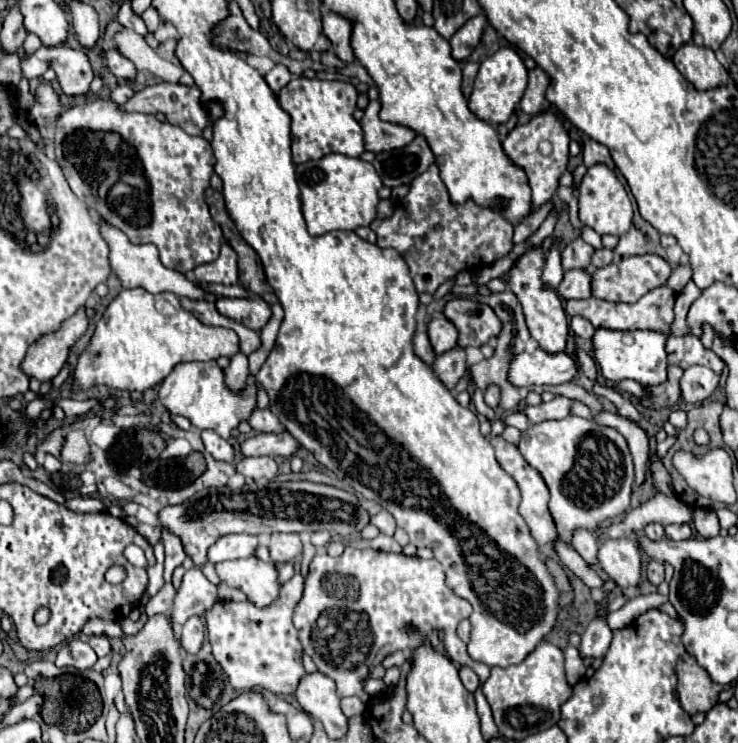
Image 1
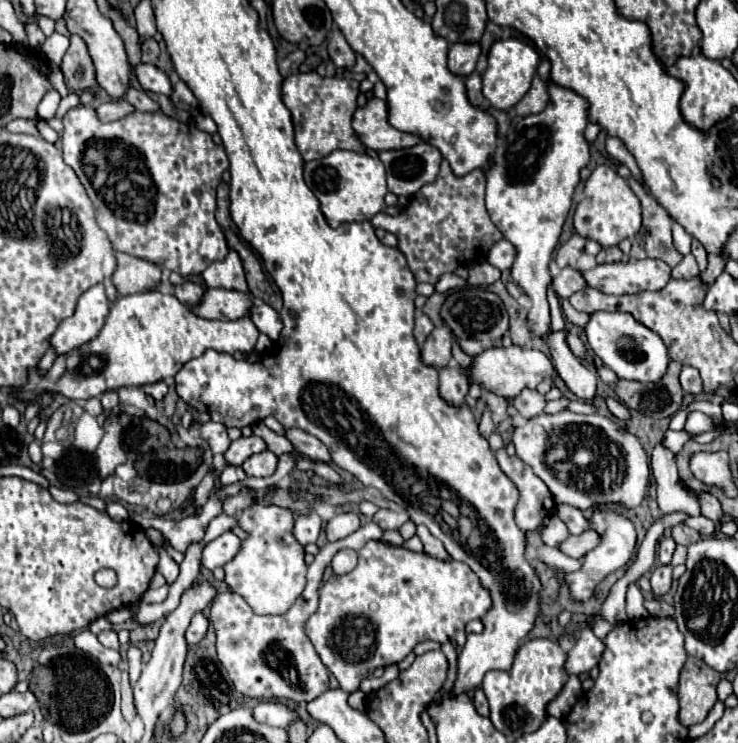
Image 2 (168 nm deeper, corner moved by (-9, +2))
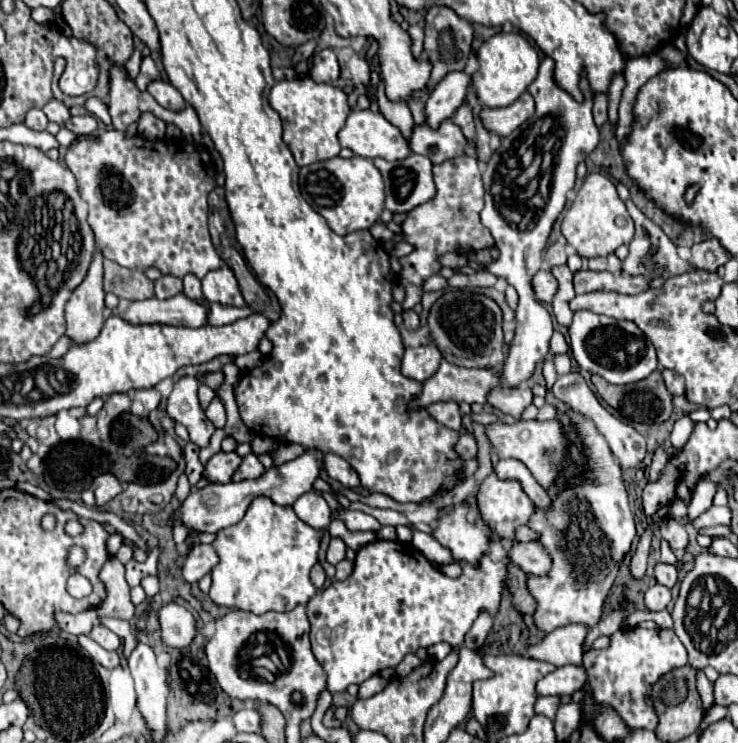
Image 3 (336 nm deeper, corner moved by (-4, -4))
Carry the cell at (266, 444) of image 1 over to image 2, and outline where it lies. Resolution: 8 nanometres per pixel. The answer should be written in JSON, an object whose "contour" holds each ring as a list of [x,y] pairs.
{"contour":[[[251,435],[251,437],[241,437],[237,441],[231,441],[231,445],[223,453],[223,457],[225,457],[227,465],[243,465],[245,459],[249,459],[251,455],[261,453],[265,449],[267,449],[265,441],[257,435]]]}

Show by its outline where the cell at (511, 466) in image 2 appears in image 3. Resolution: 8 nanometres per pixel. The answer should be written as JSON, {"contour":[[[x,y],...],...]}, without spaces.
{"contour":[[[494,471],[480,485],[478,505],[484,521],[496,531],[498,537],[504,537],[504,539],[514,539],[516,529],[520,525],[526,525],[536,509],[532,501],[528,501],[528,495],[524,493],[524,489],[520,489],[520,481],[500,481],[500,477],[496,477]]]}

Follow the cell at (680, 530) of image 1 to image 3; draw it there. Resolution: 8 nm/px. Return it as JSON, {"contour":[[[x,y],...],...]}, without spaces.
{"contour":[[[664,517],[660,527],[658,527],[660,535],[670,543],[672,551],[684,551],[688,547],[688,533],[686,533],[686,527],[680,525],[678,521],[674,521],[672,517]]]}

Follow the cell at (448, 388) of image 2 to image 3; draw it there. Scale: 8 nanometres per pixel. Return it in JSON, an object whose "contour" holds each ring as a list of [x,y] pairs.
{"contour":[[[438,401],[436,405],[430,405],[428,407],[428,413],[442,425],[450,427],[450,429],[460,429],[460,409],[458,409],[458,403],[454,401]]]}

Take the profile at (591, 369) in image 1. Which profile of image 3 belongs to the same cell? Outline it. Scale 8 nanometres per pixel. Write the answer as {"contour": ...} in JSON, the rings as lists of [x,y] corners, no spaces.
{"contour":[[[554,331],[552,341],[550,341],[550,351],[554,351],[556,355],[564,355],[570,351],[570,347],[568,347],[568,343],[560,331]]]}

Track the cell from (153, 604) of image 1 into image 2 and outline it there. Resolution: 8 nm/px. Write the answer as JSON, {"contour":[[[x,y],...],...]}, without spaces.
{"contour":[[[153,545],[155,547],[155,551],[157,551],[157,555],[159,555],[159,563],[157,563],[157,571],[167,579],[167,583],[171,585],[175,579],[177,579],[177,575],[179,575],[179,565],[167,555],[167,549],[163,547],[163,545]]]}

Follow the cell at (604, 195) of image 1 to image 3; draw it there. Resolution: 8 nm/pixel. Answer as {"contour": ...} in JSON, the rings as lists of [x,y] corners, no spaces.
{"contour":[[[590,173],[584,179],[584,185],[576,193],[574,203],[564,215],[562,221],[562,235],[566,237],[568,245],[580,253],[584,259],[598,257],[598,255],[610,255],[616,251],[620,245],[628,245],[634,237],[634,221],[626,211],[624,201],[618,197],[614,183],[600,175],[600,173]]]}

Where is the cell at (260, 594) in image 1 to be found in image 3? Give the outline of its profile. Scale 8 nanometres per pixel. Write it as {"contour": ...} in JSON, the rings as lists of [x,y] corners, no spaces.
{"contour":[[[266,497],[254,499],[254,503],[248,507],[246,515],[242,521],[238,521],[232,527],[220,529],[216,541],[212,543],[220,555],[220,563],[212,569],[212,587],[210,587],[210,597],[216,605],[222,607],[232,607],[232,609],[242,609],[250,611],[256,615],[268,613],[268,611],[288,611],[294,609],[300,603],[308,603],[310,597],[316,593],[314,585],[310,583],[310,569],[318,561],[318,547],[320,547],[320,531],[308,527],[302,523],[292,507],[276,505]]]}

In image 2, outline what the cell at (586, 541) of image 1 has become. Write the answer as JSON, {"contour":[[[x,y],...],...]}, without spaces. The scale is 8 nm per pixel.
{"contour":[[[559,503],[555,507],[555,515],[561,517],[561,521],[567,525],[569,533],[573,535],[581,535],[583,531],[589,529],[589,523],[587,523],[587,517],[583,515],[583,511],[571,507],[571,505],[565,505],[565,503]]]}

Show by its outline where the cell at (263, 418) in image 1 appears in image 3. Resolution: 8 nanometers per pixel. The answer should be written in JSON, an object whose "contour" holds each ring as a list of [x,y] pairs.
{"contour":[[[326,453],[326,455],[324,455],[324,469],[326,469],[326,473],[328,473],[332,479],[340,481],[344,487],[354,489],[354,487],[360,485],[358,473],[356,473],[342,457],[338,457],[338,455],[334,455],[334,453]]]}

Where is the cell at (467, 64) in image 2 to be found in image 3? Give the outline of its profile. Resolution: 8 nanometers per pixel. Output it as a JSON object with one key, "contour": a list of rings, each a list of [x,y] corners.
{"contour":[[[456,71],[456,73],[448,73],[448,77],[444,77],[440,85],[436,85],[436,89],[430,93],[426,101],[426,113],[428,113],[426,123],[430,127],[436,129],[444,119],[454,115],[458,105],[466,99],[466,89],[470,81],[472,77],[468,73]]]}

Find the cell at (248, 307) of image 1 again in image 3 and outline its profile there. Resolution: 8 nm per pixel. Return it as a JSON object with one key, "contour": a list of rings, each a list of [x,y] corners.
{"contour":[[[184,293],[170,299],[144,299],[134,301],[126,313],[120,313],[130,323],[162,323],[162,325],[184,325],[200,327],[208,325],[208,309],[204,303],[186,297]]]}

